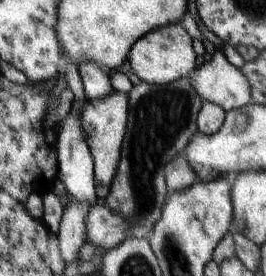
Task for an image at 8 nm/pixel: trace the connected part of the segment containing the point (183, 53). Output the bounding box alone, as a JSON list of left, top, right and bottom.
[130,23,199,84]

